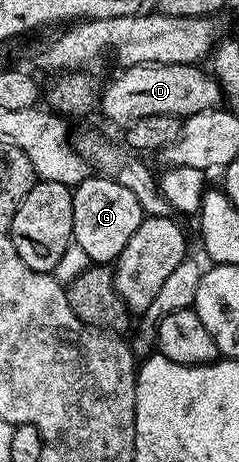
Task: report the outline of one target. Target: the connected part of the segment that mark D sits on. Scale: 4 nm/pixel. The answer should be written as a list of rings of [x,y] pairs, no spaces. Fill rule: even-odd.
[[[139,64],[133,68],[123,69],[112,80],[112,84],[103,85],[98,96],[99,111],[104,111],[104,116],[108,120],[113,120],[119,126],[127,126],[138,118],[150,118],[150,114],[170,114],[187,118],[199,112],[208,112],[211,108],[217,107],[221,103],[222,93],[215,83],[207,75],[200,73],[199,67],[191,64]]]

